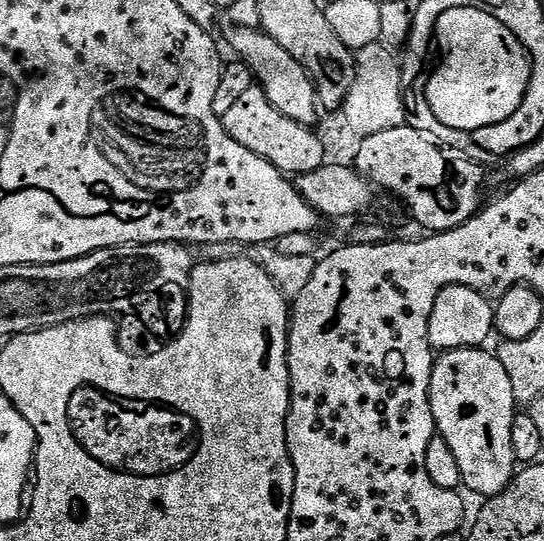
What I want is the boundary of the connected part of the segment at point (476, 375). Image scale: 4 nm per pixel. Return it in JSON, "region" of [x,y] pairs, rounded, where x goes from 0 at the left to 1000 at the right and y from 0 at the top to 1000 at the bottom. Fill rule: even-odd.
{"region":[[[849,641],[847,645],[833,645],[831,649],[816,649],[800,665],[800,680],[792,691],[792,754],[796,756],[796,771],[800,773],[800,787],[805,802],[825,823],[825,830],[836,845],[844,860],[844,871],[851,876],[849,898],[860,900],[866,908],[875,908],[886,919],[901,919],[904,915],[919,915],[939,895],[941,885],[950,876],[950,850],[943,837],[943,786],[947,784],[947,769],[950,765],[950,747],[947,741],[947,726],[943,723],[943,704],[925,669],[917,665],[915,654],[901,656],[895,645],[888,641]]]}

